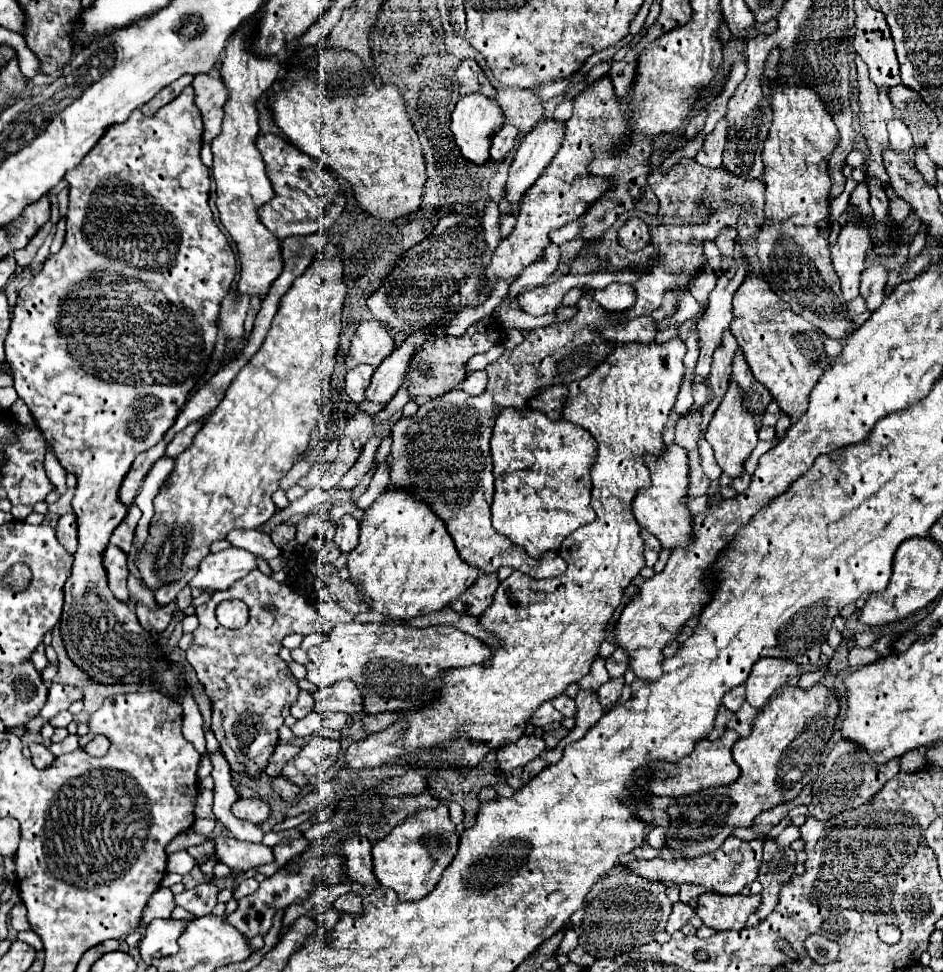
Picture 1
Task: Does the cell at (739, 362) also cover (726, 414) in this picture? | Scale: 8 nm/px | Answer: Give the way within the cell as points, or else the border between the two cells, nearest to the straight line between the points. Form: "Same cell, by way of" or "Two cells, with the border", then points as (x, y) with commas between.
Two cells, with the border (731, 379), (734, 379), (738, 383), (738, 386), (740, 387), (743, 396), (743, 405), (750, 411), (750, 414), (753, 415), (755, 421), (757, 422)

